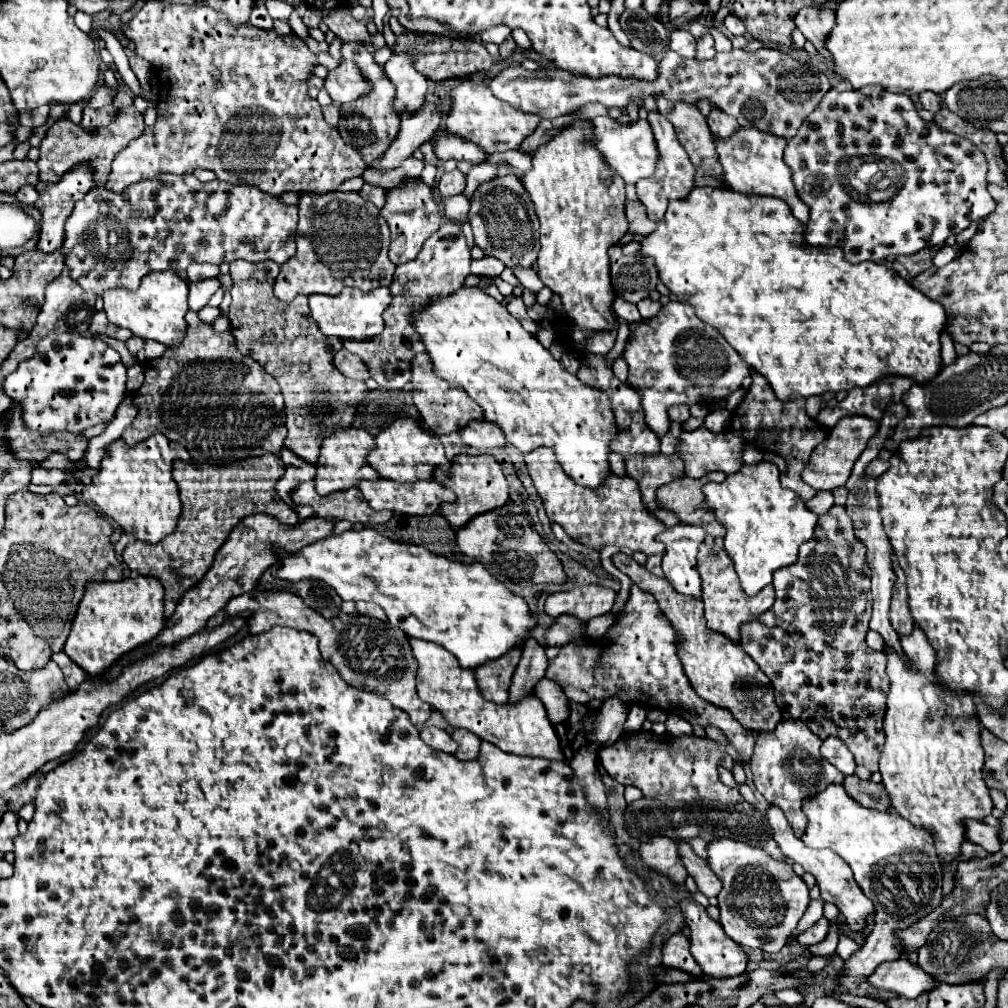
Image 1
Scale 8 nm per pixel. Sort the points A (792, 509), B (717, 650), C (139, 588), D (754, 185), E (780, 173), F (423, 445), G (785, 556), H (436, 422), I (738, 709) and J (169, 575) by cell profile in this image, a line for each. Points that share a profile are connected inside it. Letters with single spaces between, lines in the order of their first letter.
A G
B I
C
D E
F
H
J

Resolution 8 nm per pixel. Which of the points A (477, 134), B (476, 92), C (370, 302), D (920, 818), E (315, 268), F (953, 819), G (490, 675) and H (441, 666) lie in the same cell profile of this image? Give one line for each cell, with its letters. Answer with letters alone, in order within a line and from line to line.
A B
C
D F
E
G
H

